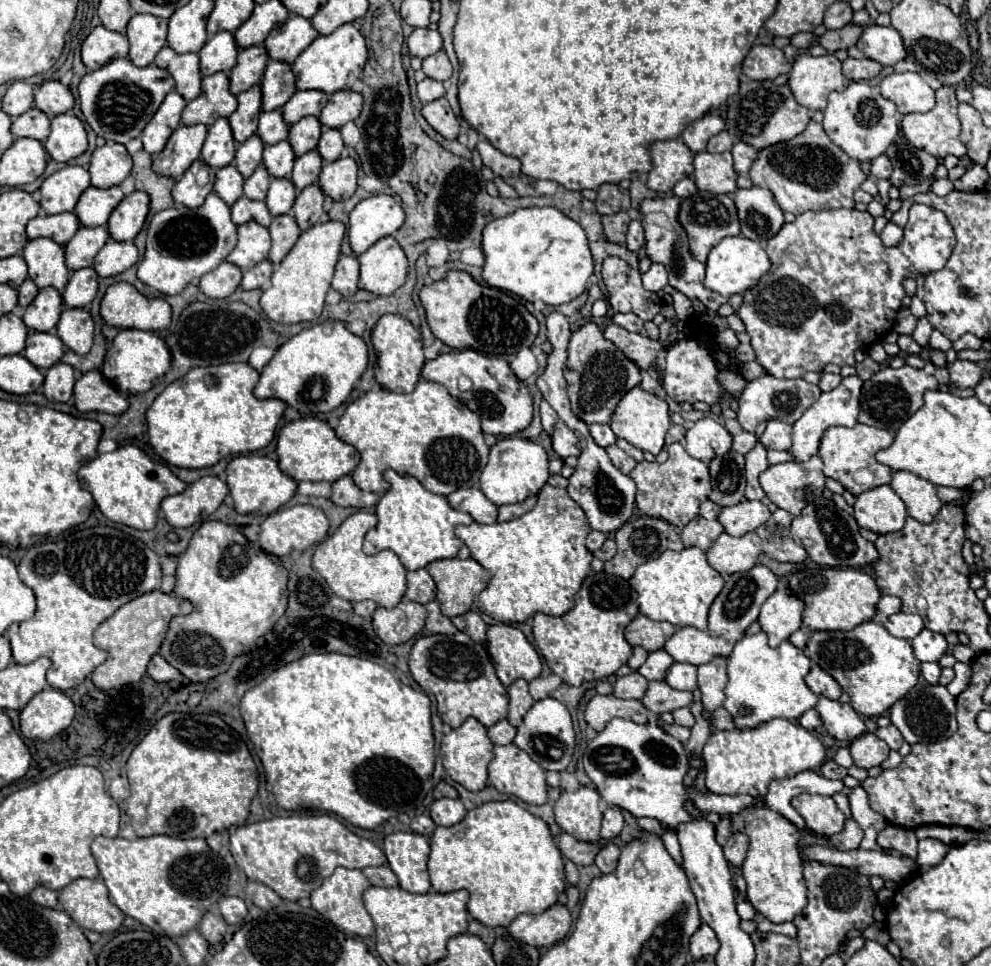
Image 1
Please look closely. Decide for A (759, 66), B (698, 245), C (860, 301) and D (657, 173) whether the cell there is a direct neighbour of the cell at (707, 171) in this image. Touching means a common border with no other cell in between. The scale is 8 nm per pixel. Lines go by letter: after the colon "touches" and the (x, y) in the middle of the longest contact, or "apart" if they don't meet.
A: apart
B: touches (714, 193)
C: apart
D: touches (693, 164)

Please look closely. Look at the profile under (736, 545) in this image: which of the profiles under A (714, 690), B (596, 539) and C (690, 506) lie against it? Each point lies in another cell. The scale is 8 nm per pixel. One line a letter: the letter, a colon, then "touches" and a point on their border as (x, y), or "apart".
A: apart
B: apart
C: apart

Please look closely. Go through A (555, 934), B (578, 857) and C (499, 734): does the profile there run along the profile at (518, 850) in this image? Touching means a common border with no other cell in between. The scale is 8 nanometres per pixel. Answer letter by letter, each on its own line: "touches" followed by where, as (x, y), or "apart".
A: touches (530, 913)
B: touches (558, 849)
C: apart

